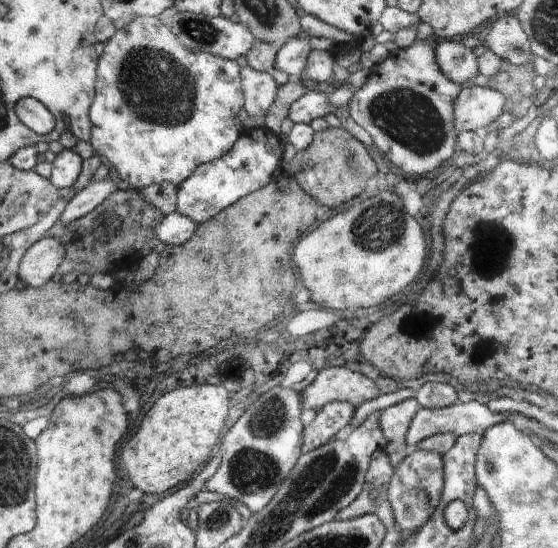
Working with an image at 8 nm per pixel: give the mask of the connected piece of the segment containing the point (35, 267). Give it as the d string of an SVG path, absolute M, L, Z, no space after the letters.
M44 236L24 253L19 264L19 278L30 286L42 286L56 274L64 257L65 246L60 238Z

